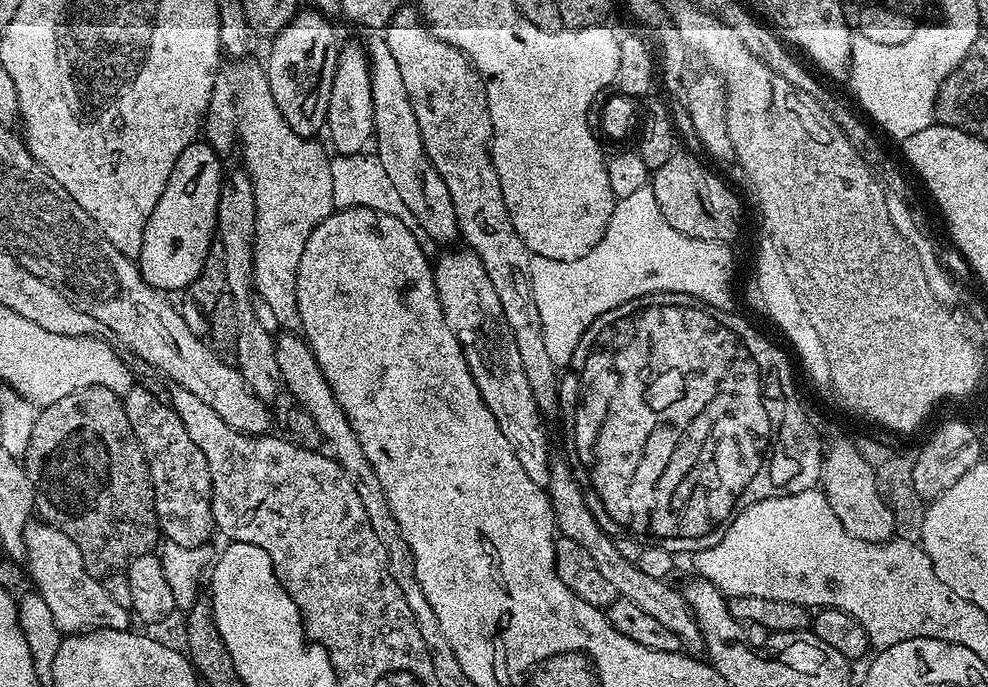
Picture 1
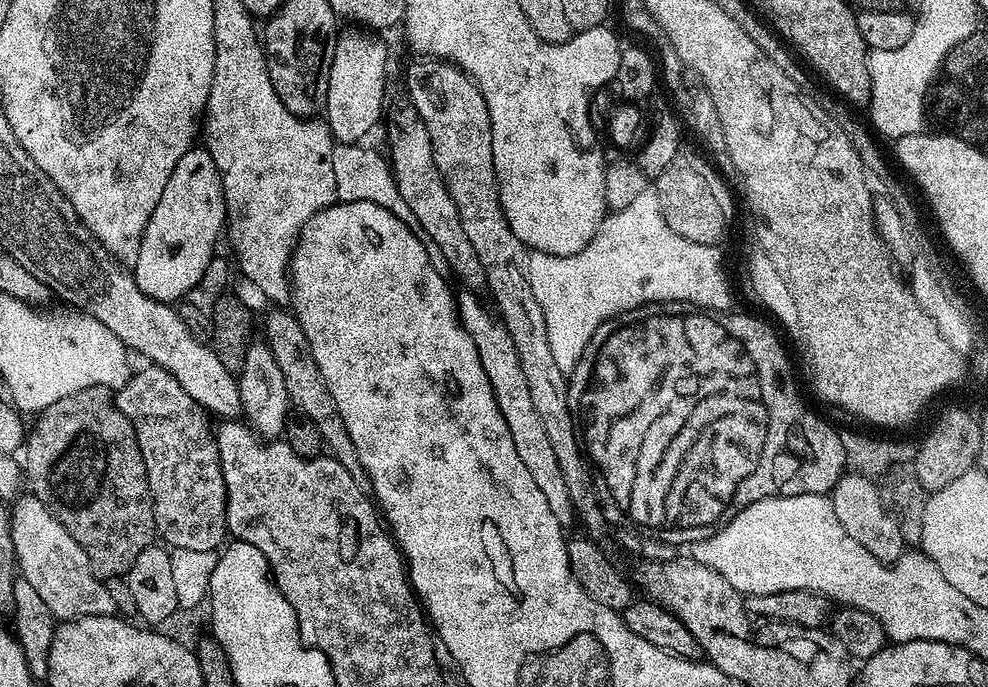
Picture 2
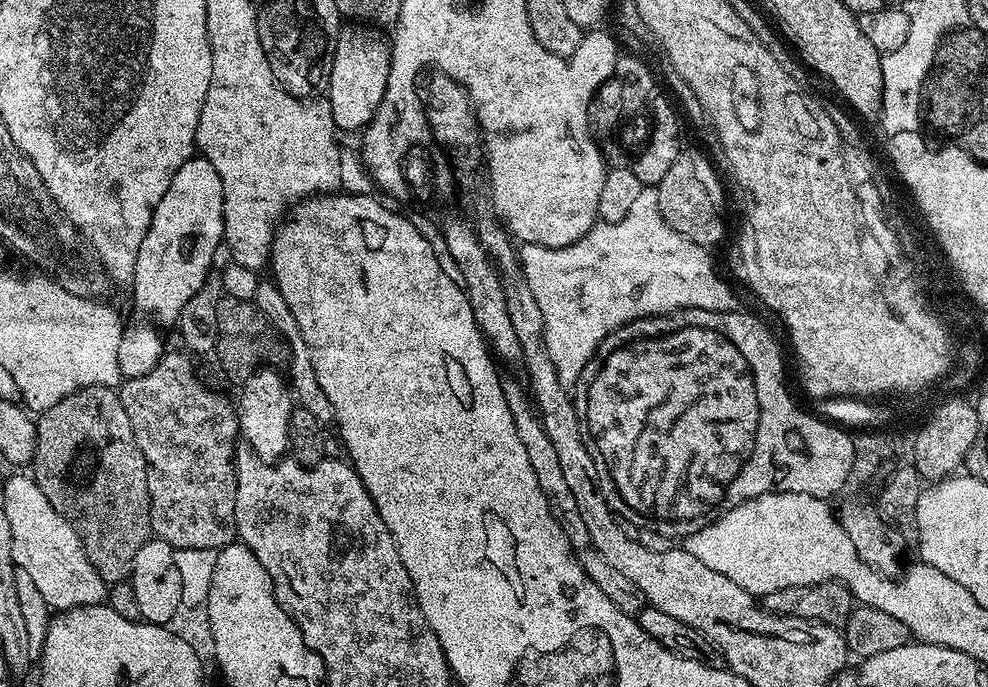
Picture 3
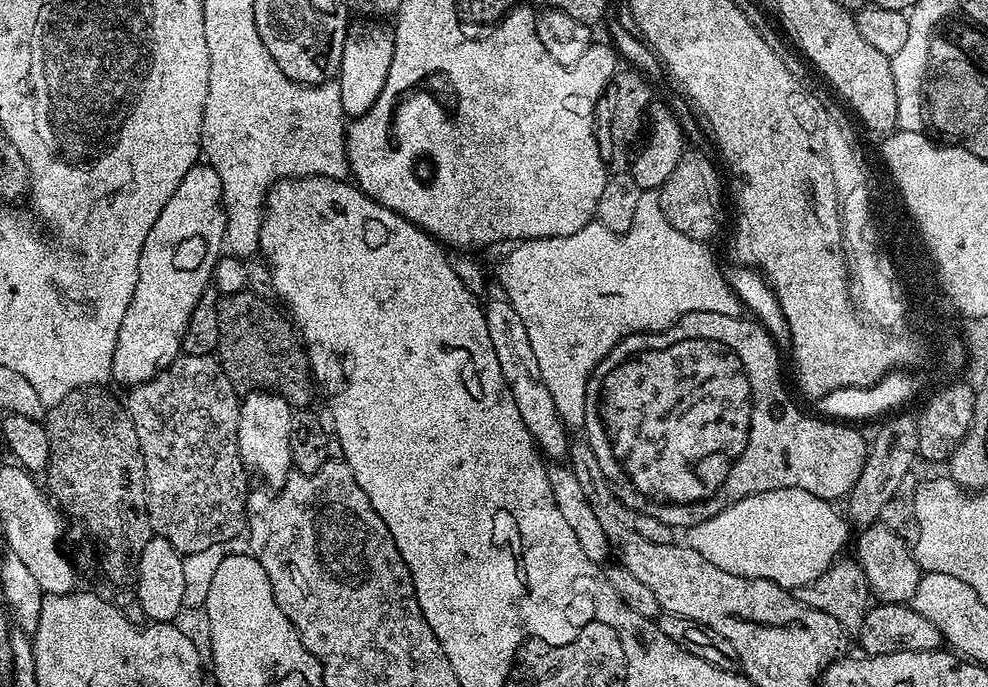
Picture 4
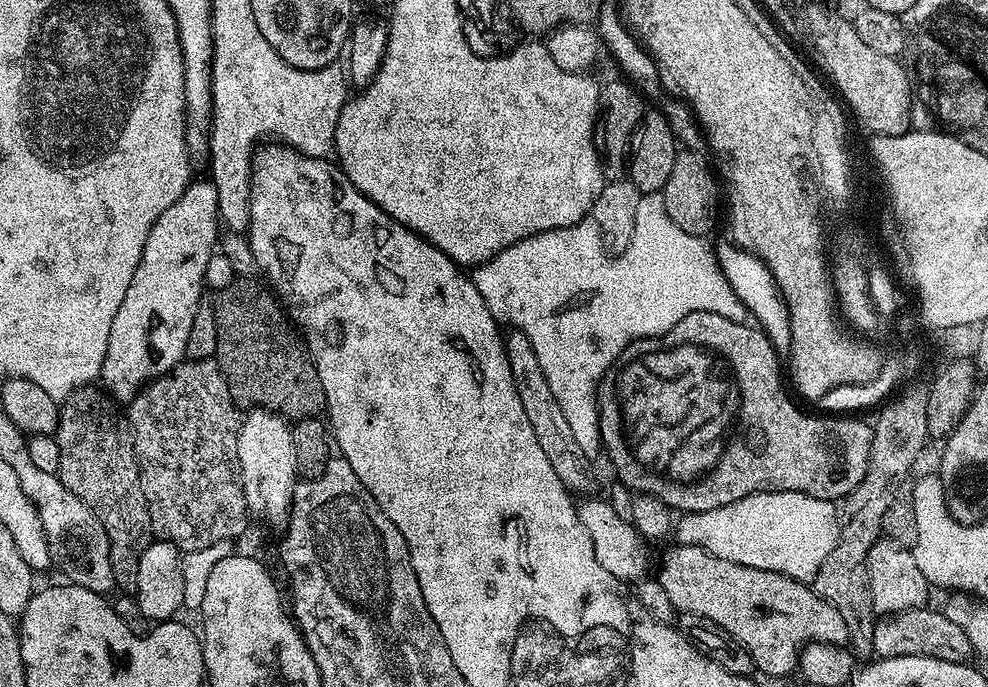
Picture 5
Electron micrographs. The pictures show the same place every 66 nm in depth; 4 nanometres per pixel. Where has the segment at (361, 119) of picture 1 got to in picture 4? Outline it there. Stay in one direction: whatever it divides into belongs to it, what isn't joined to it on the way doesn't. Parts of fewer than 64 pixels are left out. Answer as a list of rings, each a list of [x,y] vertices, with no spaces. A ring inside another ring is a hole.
[[[356,18],[349,23],[338,69],[338,83],[345,117],[355,118],[366,114],[366,110],[374,106],[378,94],[382,94],[386,86],[386,74],[394,58],[395,41],[395,27],[383,19]]]

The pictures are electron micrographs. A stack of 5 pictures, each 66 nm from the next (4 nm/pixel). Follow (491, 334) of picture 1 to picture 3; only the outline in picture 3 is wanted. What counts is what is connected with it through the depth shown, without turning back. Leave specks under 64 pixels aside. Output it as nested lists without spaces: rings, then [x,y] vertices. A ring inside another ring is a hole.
[[[510,378],[504,380],[506,404],[510,406],[510,414],[514,414],[514,426],[518,426],[518,438],[521,439],[522,446],[526,446],[526,455],[530,458],[530,466],[534,466],[534,474],[538,477],[538,486],[542,486],[542,494],[546,494],[548,505],[555,512],[556,521],[562,526],[566,538],[572,543],[573,549],[587,549],[590,543],[586,522],[582,522],[582,514],[578,514],[578,502],[574,502],[574,494],[570,494],[570,486],[566,486],[562,465],[558,463],[558,453],[554,451],[554,445],[550,443],[550,438],[546,438],[546,430],[530,401],[529,393],[525,391],[522,384],[521,388],[516,380],[510,380]]]

